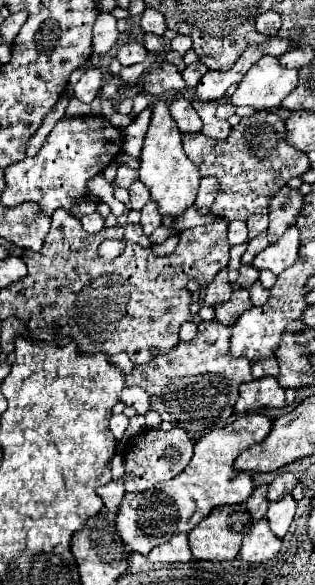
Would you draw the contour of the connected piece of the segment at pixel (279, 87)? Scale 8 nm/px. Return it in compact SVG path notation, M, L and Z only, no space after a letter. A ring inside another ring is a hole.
M262 56L238 84L232 106L250 106L258 110L278 108L282 98L286 98L298 82L298 70L282 68L278 58Z

